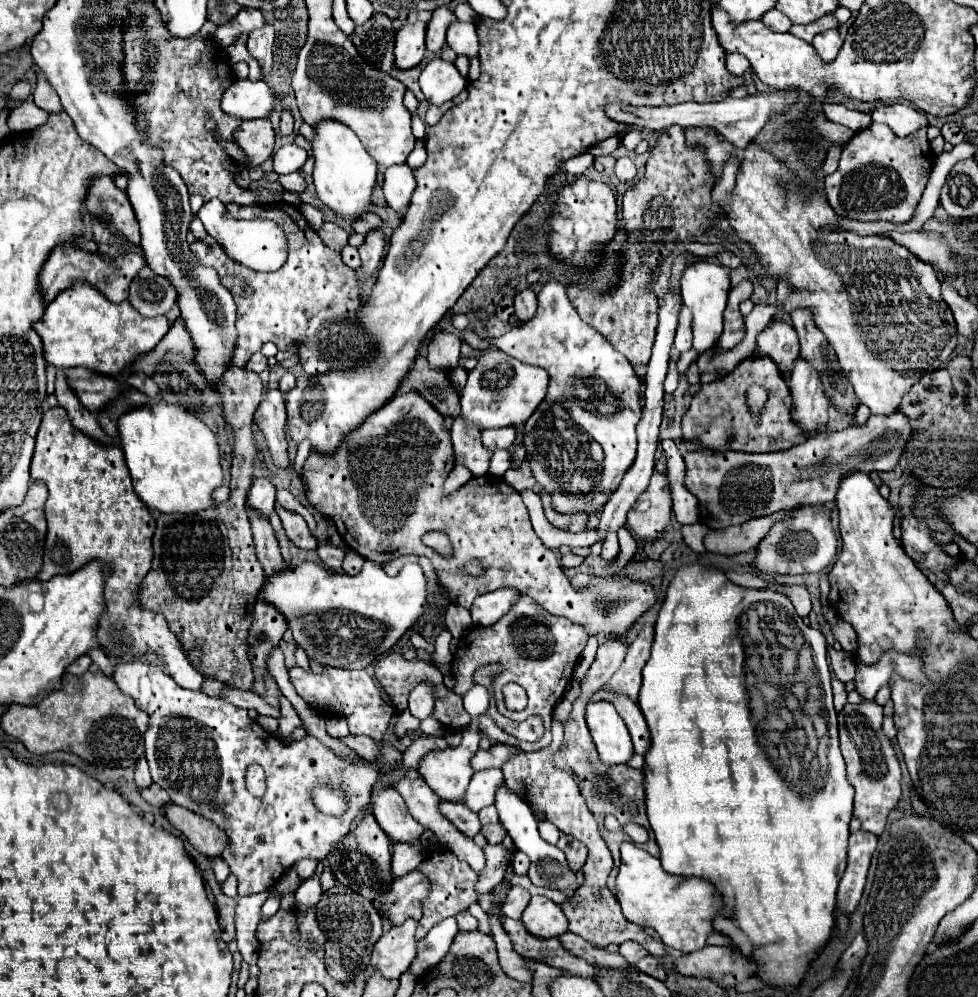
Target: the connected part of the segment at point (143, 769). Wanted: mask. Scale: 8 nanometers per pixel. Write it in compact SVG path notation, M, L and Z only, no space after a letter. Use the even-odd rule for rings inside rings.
M142 758L142 760L136 764L134 780L136 780L136 786L138 786L138 788L146 788L146 786L152 784L152 778L150 778L150 772L148 772L148 762L146 762L146 758Z

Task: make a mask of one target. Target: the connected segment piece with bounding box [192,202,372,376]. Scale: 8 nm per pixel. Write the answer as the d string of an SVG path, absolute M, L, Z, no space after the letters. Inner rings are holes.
M274 202L274 204L254 204L254 206L238 206L238 204L228 204L226 206L228 208L228 212L232 214L232 216L240 216L240 218L272 218L272 220L276 220L282 228L284 228L284 232L286 232L286 238L288 238L288 246L290 246L290 254L288 254L288 260L286 260L286 264L280 268L280 270L276 270L276 272L254 272L254 270L250 270L250 268L246 268L246 266L240 266L240 264L234 264L226 254L222 254L222 248L218 248L218 246L208 246L208 244L204 244L202 240L196 240L196 242L192 242L192 252L198 256L198 260L202 262L202 264L206 264L206 266L212 266L212 268L216 268L218 270L218 274L222 276L222 282L230 288L230 292L234 294L234 298L236 298L236 304L238 304L238 320L236 320L236 324L238 324L238 332L240 332L240 338L238 338L238 348L236 348L236 352L234 352L234 360L232 360L232 364L234 366L244 366L246 364L246 360L254 354L254 352L258 352L266 342L274 342L282 352L286 352L286 350L290 350L290 348L296 348L298 350L298 358L300 358L300 362L302 362L302 368L306 370L306 374L308 376L318 376L318 374L326 374L326 372L332 372L332 370L350 370L352 368L352 364L356 366L358 364L358 360L362 362L362 356L364 356L364 360L366 360L366 352L372 352L372 350L368 350L368 344L372 344L370 342L370 336L368 334L364 334L364 328L362 328L362 324L358 322L358 310L360 310L360 306L362 306L362 290L360 290L360 282L358 282L358 276L356 276L356 272L352 270L352 268L348 268L344 262L342 262L342 256L340 256L340 252L336 252L336 250L330 250L322 240L320 240L320 236L316 234L316 230L314 228L310 228L310 224L306 222L306 218L304 218L304 214L300 212L300 208L296 208L296 206L292 206L292 204L288 204L288 202ZM244 286L250 286L252 288L252 294L244 294Z

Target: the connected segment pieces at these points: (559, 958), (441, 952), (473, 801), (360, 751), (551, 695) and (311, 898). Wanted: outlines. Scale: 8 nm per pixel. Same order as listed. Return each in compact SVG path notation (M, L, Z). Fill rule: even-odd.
M500 918L500 924L504 928L504 932L510 936L514 950L526 958L526 960L534 960L534 962L544 962L548 966L560 968L564 972L576 974L576 976L586 976L586 978L594 978L596 968L592 964L588 964L582 958L572 956L570 952L566 952L558 938L550 938L550 940L538 940L536 936L530 936L526 932L526 928L522 928L520 920L512 920L512 918Z
M444 918L442 922L438 922L428 932L428 936L418 942L418 954L408 970L416 978L422 976L424 972L430 972L442 960L442 956L446 956L456 932L458 932L456 918Z
M488 768L488 770L476 772L466 788L462 804L466 804L472 812L480 812L482 808L494 804L496 786L502 782L504 782L504 776L500 768Z
M348 734L340 740L342 744L346 744L350 750L354 750L358 756L374 762L374 752L378 752L378 746L374 740L366 738L366 736L354 736L354 734Z
M520 596L496 624L486 626L486 628L474 626L464 636L464 642L454 653L451 663L451 671L454 672L454 678L456 678L454 692L464 696L464 692L474 686L472 674L476 668L486 666L486 664L498 664L502 668L502 672L494 678L494 698L496 698L498 712L506 718L518 722L526 720L528 716L540 716L544 720L546 732L536 742L522 742L522 740L516 740L514 736L506 734L504 730L500 730L486 714L477 716L480 732L484 736L488 736L492 742L512 744L526 752L546 748L552 740L552 732L550 732L552 710L562 700L562 696L570 684L574 666L576 666L586 642L588 642L588 636L586 636L584 628L570 624L570 620L566 620L562 616L554 616L554 614L546 612L542 606L534 604L534 600L530 596ZM508 682L516 682L528 692L528 708L526 710L516 712L504 708L502 686L506 686Z
M319 862L315 873L304 880L295 892L295 906L298 910L308 910L316 905L323 893L320 885L320 876L324 871L324 863Z

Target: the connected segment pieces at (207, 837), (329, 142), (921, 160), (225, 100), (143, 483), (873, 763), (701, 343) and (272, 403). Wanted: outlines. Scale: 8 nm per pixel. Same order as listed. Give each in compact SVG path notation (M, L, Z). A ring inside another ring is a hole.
M172 802L164 804L162 810L170 824L180 830L188 838L188 842L204 856L214 858L222 854L222 848L226 846L226 836L214 822L208 822L204 816L198 816L192 810Z
M320 120L314 128L312 156L314 156L314 186L320 200L340 216L358 218L368 212L370 194L376 182L376 164L362 148L358 136L338 120Z
M872 122L842 150L840 166L834 174L826 176L824 190L830 206L834 206L842 218L902 224L912 218L930 178L934 160L936 156L926 138L926 128L906 138L898 138L886 124Z
M234 80L234 84L230 84L230 88L224 92L220 108L228 116L240 120L254 120L254 118L266 118L276 104L278 100L270 94L266 82Z
M152 400L142 408L126 412L122 418L118 418L118 432L120 448L132 476L134 492L150 510L158 510L162 514L190 514L214 506L212 492L222 484L224 474L220 468L216 436L200 418L196 418L192 412L178 404L170 404L166 400Z
M864 700L860 704L846 704L838 714L840 724L840 750L848 766L848 780L856 788L854 816L862 822L862 828L882 834L888 812L898 804L900 788L900 764L896 760L892 742L882 732L882 706Z
M698 260L684 270L680 286L682 286L682 300L694 314L694 324L692 324L694 350L698 354L704 354L716 344L718 336L722 334L722 314L726 308L728 292L730 292L730 276L724 266L706 262L706 260Z
M266 390L264 398L254 414L256 426L264 432L268 440L268 450L276 468L288 468L288 440L286 440L286 406L284 394L280 390Z

